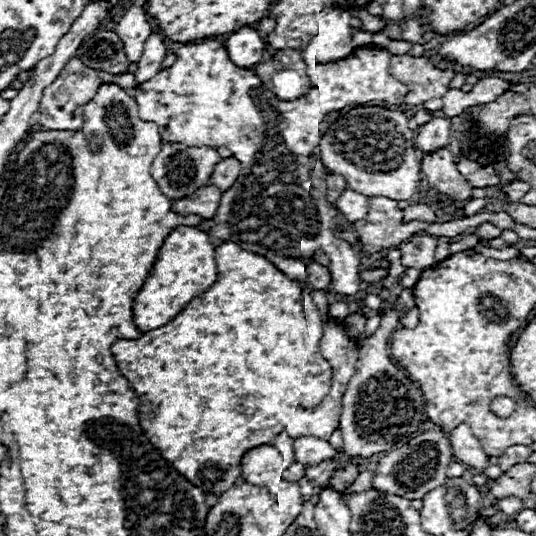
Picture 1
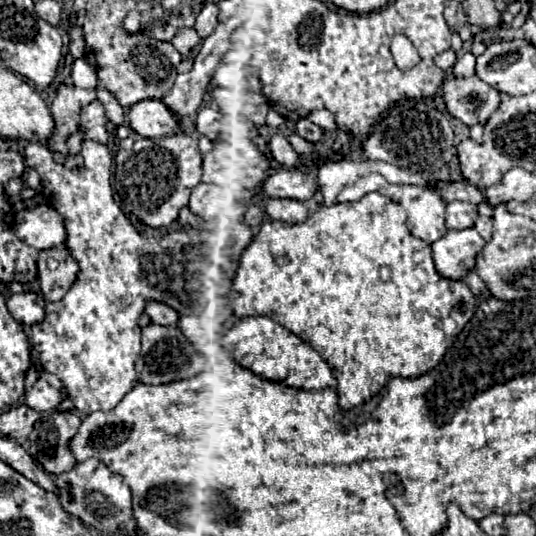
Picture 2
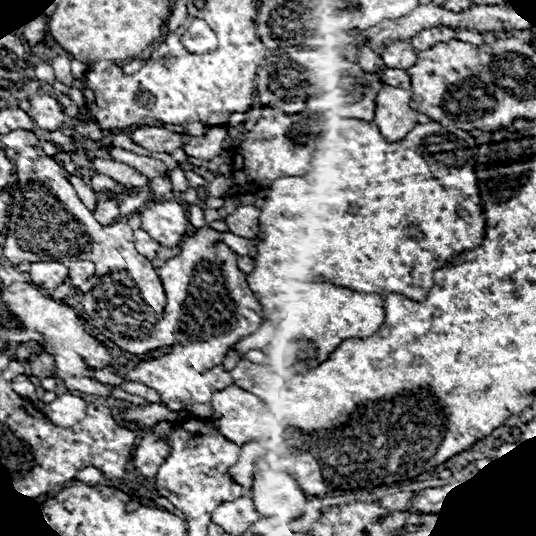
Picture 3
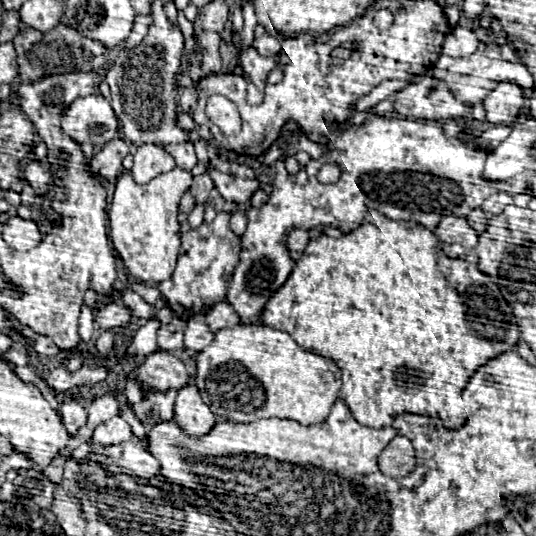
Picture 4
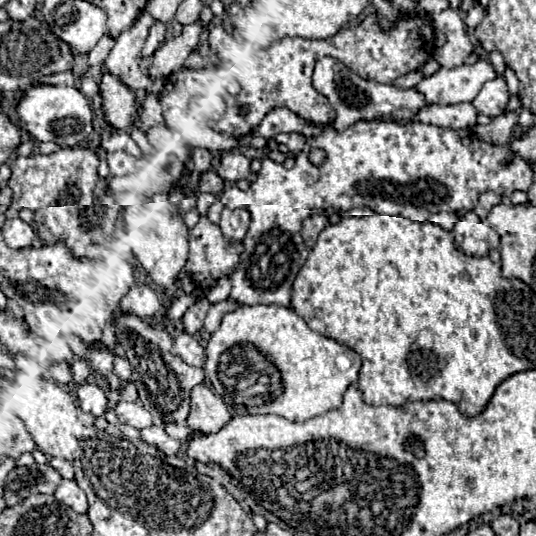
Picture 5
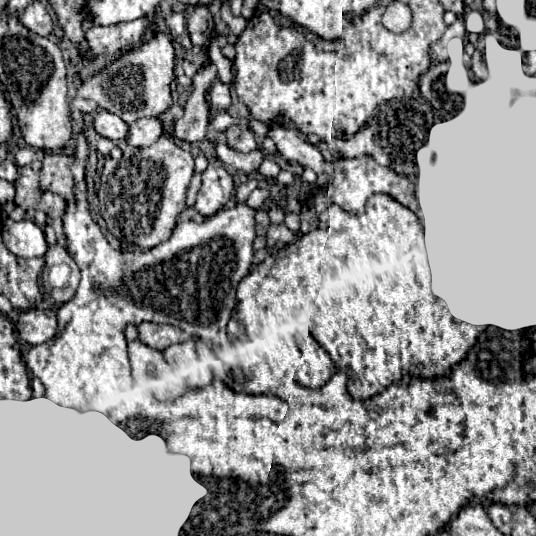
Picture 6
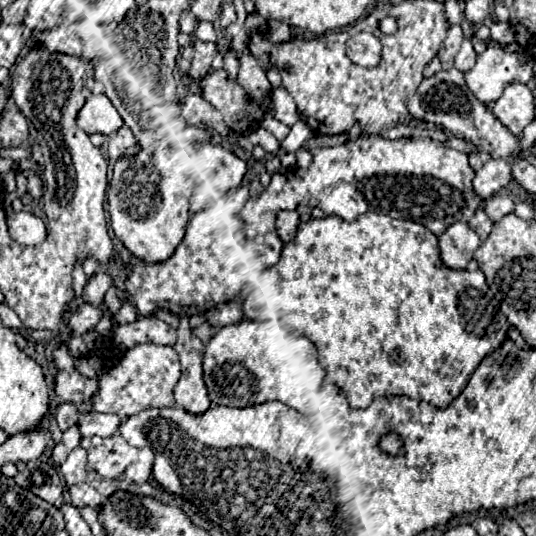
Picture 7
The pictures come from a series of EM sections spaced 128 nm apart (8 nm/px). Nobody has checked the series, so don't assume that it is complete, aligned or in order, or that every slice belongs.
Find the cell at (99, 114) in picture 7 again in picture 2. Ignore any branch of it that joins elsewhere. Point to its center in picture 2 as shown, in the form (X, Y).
(152, 118)

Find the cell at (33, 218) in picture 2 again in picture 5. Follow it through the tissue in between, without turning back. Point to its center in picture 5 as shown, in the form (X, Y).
(18, 234)

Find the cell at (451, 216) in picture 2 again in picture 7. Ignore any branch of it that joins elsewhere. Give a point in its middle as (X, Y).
(497, 173)

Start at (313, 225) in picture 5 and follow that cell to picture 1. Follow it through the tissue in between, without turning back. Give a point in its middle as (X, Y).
(319, 277)

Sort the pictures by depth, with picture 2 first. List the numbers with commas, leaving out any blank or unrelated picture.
2, 1, 6, 3, 7, 4, 5

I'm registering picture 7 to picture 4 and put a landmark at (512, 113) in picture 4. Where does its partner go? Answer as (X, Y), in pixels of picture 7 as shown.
(514, 118)

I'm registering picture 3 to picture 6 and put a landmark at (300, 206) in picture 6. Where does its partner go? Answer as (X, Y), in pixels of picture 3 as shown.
(239, 181)

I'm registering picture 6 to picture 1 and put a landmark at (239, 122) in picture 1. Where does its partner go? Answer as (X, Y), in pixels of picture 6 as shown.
(103, 321)

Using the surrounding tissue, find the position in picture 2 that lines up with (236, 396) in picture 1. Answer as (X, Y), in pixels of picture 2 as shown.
(387, 284)

